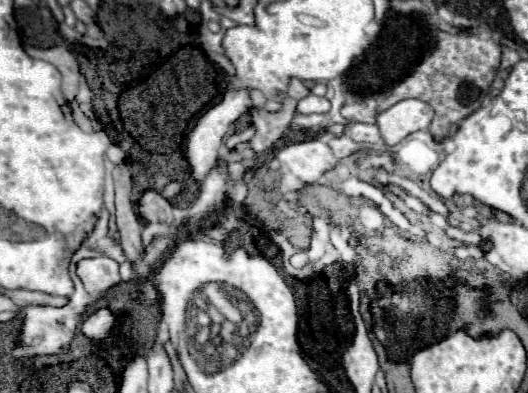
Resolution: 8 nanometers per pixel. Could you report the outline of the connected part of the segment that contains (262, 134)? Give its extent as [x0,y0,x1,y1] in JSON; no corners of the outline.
[249,100,295,156]

